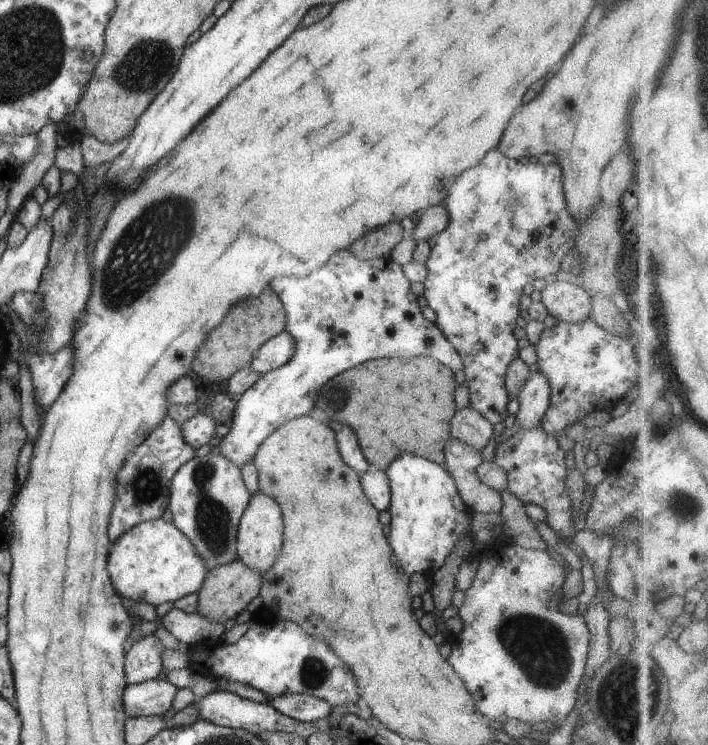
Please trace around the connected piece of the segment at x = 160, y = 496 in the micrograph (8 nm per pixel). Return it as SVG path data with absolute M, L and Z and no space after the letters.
M164 416L164 420L144 438L144 442L128 454L120 472L118 472L118 486L116 486L116 502L110 516L108 538L116 542L124 532L134 528L140 522L162 518L168 508L170 481L178 469L194 457L194 448L184 440L181 425Z

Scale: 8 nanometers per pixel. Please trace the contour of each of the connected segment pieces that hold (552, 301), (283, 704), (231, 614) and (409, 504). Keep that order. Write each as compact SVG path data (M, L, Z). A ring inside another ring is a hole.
M566 281L548 283L540 301L558 321L581 323L589 319L592 298L582 287Z
M285 695L274 699L268 697L267 700L281 714L308 723L328 717L333 710L327 701L307 695Z
M240 559L216 566L214 570L207 572L197 592L198 610L196 614L208 618L210 622L224 625L228 620L236 618L240 612L247 610L250 601L259 594L262 583L263 576L260 576L260 572L248 568L246 564L240 562Z
M400 454L385 470L390 482L391 514L390 536L387 537L394 552L396 564L406 576L414 572L430 576L446 564L460 538L472 536L473 511L464 504L454 480L443 465L424 460L414 454Z

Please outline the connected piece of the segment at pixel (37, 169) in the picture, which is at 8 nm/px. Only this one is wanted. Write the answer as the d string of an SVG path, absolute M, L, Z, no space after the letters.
M50 122L37 132L40 148L36 156L23 166L22 174L11 183L6 205L14 215L19 211L23 201L31 196L31 192L40 186L44 175L54 165L54 156L58 147L56 128L58 128L58 122Z

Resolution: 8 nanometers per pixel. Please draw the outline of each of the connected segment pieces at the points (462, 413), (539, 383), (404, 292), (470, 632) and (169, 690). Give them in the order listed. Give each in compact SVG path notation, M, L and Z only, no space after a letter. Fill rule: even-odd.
M472 406L457 410L451 420L451 436L470 444L476 450L484 450L492 440L492 429L493 424Z
M535 368L518 394L519 411L515 415L520 430L540 428L540 422L549 407L550 384Z
M341 250L306 278L274 278L272 288L284 307L285 331L294 338L296 352L290 362L264 373L236 401L232 426L219 450L238 468L253 462L258 447L281 424L308 416L316 406L320 388L347 369L374 359L407 360L415 356L432 357L453 373L462 368L460 354L435 322L422 315L401 265L390 257L361 261Z
M500 539L493 543L490 560L475 573L472 585L465 591L464 601L459 608L459 619L463 624L460 632L461 636L459 635L461 642L456 646L452 646L454 650L451 650L452 653L447 660L450 662L450 666L456 670L456 674L462 678L462 682L466 684L468 692L472 694L472 698L476 702L476 710L488 721L496 720L503 723L505 720L512 719L520 720L520 722L531 726L536 722L561 722L574 710L578 698L578 686L580 686L580 682L584 677L591 634L583 616L562 614L558 609L558 604L564 598L562 586L570 571L570 566L559 563L546 549L526 549L515 545L513 542L503 542Z
M164 678L128 685L123 693L123 708L127 717L163 716L170 710L179 688Z

